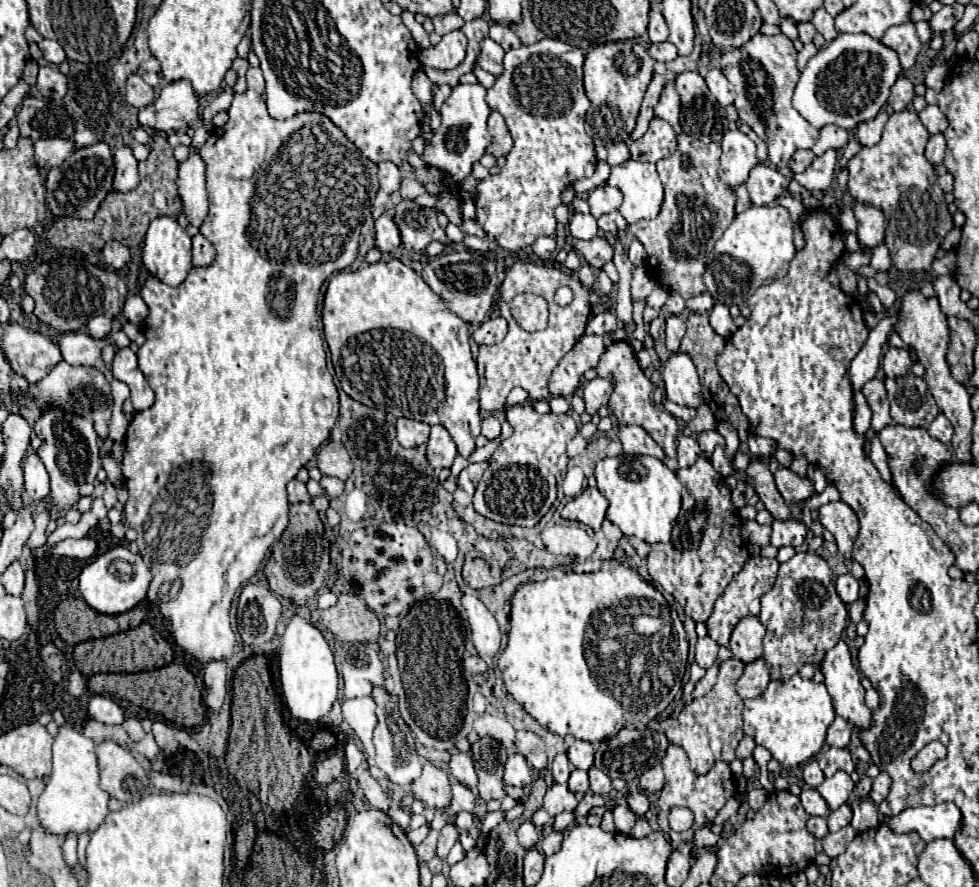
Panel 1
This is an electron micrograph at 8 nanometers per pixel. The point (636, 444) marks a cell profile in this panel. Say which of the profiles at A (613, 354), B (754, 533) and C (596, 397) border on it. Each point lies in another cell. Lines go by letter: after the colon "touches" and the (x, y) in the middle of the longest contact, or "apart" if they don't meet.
A: touches (648, 434)
B: apart
C: apart

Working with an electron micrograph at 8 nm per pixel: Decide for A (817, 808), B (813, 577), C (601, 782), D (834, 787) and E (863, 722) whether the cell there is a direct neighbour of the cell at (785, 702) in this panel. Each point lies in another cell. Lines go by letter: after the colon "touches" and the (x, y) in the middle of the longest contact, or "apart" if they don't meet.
A: apart
B: touches (785, 681)
C: apart
D: apart
E: touches (831, 697)

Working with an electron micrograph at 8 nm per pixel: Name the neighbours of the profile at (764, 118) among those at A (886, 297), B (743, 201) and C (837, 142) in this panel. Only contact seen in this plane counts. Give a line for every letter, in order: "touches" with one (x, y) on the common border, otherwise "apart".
A: apart
B: apart
C: touches (817, 139)

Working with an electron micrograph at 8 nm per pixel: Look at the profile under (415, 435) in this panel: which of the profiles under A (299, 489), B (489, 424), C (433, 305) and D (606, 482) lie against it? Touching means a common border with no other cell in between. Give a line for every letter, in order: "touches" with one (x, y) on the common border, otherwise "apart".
A: apart
B: apart
C: touches (415, 419)
D: apart

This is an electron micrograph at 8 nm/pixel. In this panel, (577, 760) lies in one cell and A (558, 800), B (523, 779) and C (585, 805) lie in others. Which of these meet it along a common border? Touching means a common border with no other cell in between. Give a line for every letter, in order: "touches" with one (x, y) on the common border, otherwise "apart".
A: apart
B: apart
C: apart

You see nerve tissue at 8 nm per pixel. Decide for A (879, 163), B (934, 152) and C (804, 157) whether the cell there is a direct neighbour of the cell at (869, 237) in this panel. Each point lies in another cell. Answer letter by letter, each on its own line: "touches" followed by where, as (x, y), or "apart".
A: touches (880, 210)
B: apart
C: apart

